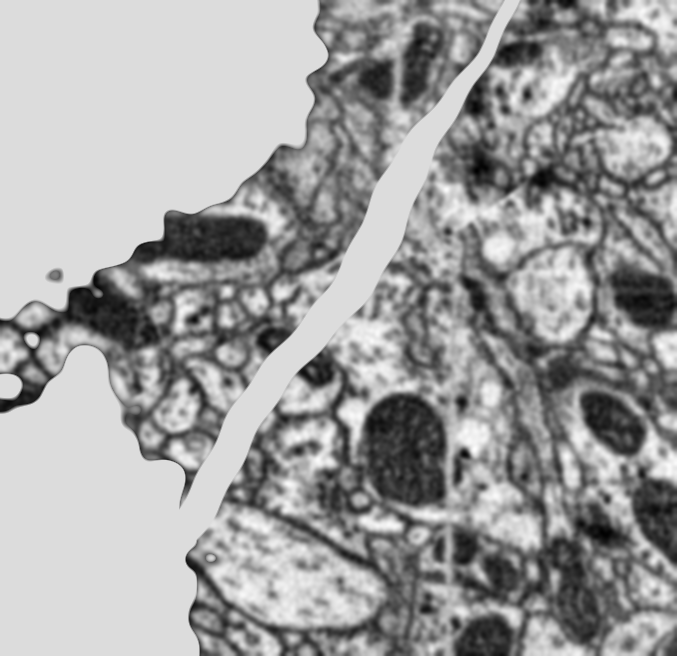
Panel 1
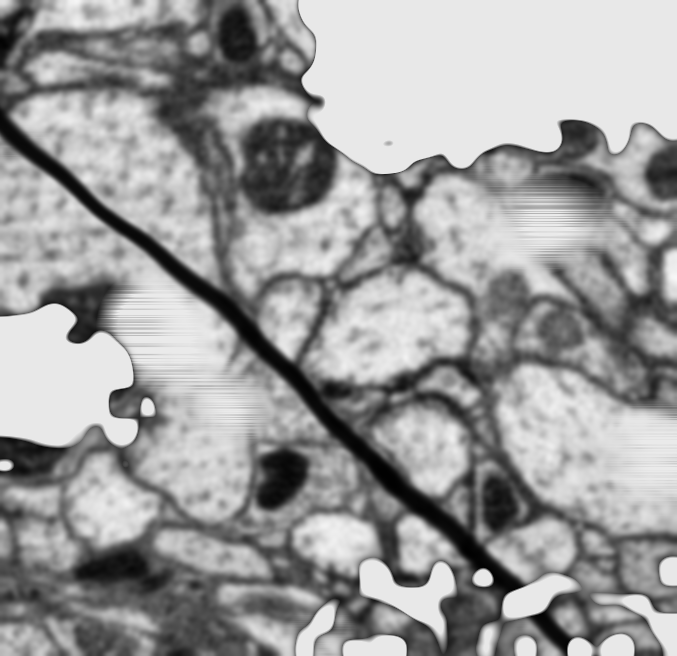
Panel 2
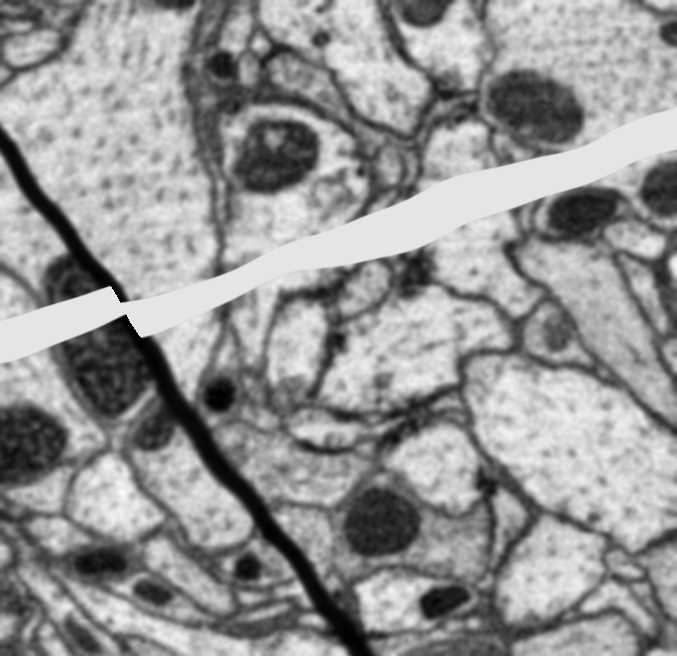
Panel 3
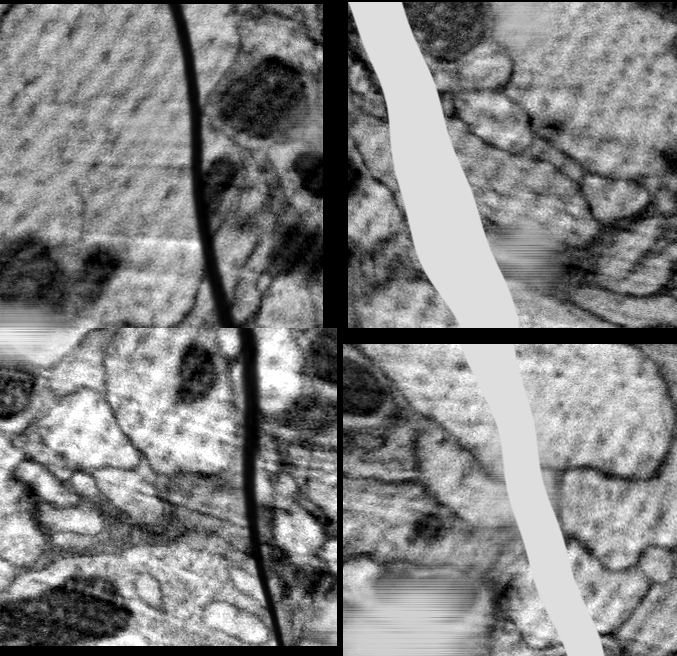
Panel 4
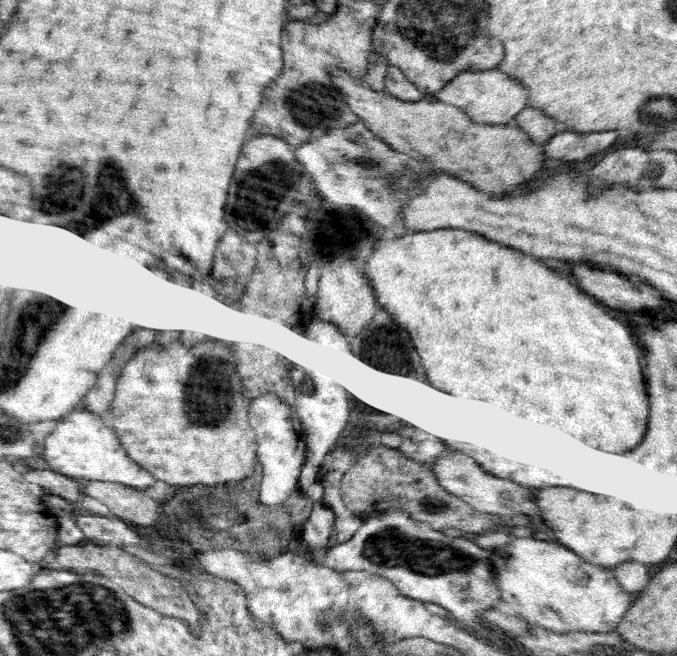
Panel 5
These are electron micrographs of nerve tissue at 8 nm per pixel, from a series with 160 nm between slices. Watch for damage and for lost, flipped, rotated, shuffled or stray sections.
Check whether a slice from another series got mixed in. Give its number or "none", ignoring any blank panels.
1

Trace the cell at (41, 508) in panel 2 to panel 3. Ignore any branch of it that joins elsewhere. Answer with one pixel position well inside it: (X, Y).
(46, 495)

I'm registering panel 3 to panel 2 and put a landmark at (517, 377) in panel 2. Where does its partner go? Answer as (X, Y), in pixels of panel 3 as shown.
(514, 391)

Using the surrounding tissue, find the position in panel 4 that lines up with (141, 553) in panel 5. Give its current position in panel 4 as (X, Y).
(129, 535)

